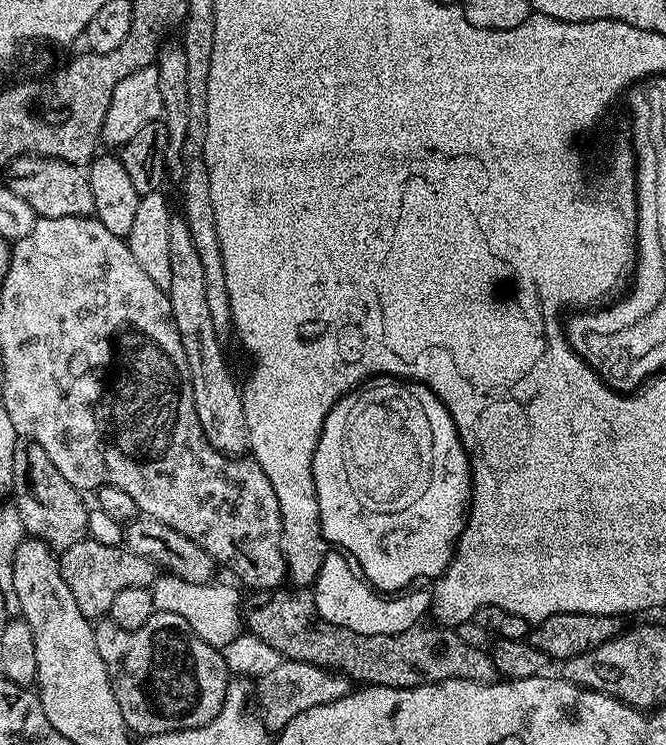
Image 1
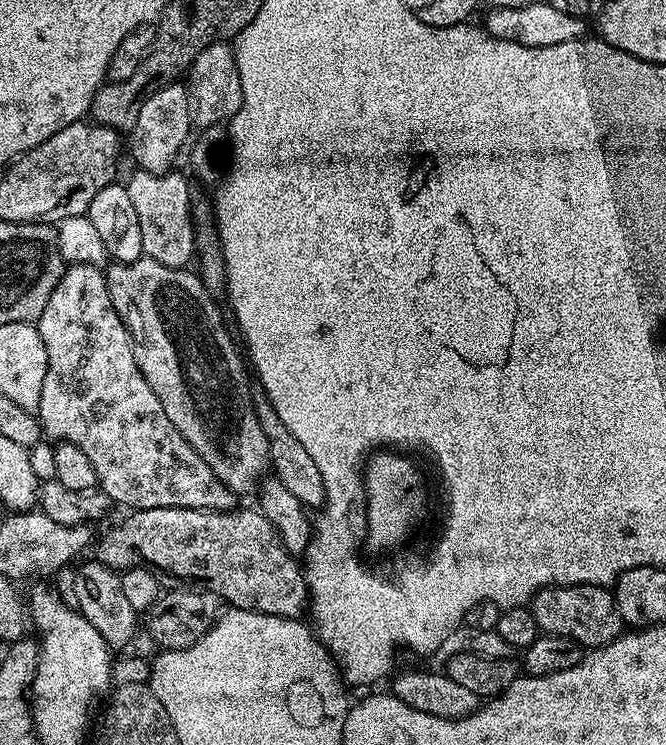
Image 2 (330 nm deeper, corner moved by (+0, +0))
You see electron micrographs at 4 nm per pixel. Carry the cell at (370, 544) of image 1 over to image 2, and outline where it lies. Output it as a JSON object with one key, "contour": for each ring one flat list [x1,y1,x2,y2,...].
{"contour":[[376,450,367,457,362,472,366,493,366,532,378,548,396,548,408,536,412,520,419,518,424,506,421,502,424,476,416,469,411,455,400,450]]}

